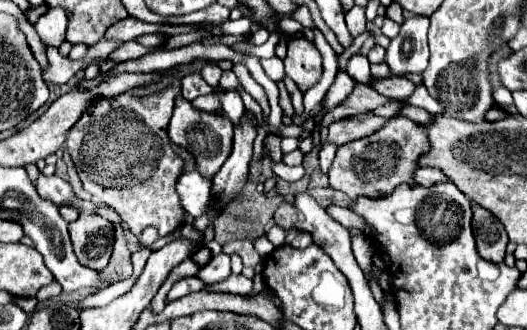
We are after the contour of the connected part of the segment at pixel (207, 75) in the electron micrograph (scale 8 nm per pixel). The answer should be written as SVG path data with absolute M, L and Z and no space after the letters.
M206 65L202 77L204 77L204 81L206 81L210 87L216 87L218 81L220 81L220 77L222 77L222 69L216 67L216 65Z

